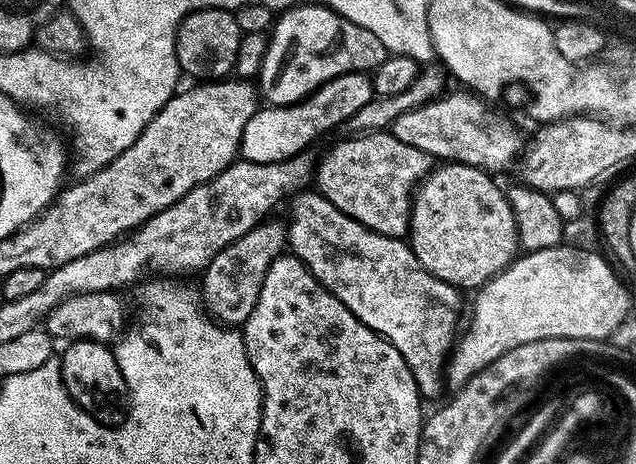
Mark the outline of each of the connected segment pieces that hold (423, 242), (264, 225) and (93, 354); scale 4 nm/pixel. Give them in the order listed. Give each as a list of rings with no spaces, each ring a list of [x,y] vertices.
[[[444,162],[433,167],[420,181],[412,197],[412,221],[408,223],[407,239],[410,241],[418,262],[434,278],[452,284],[458,289],[479,290],[492,277],[507,268],[521,251],[518,226],[514,222],[514,210],[510,210],[507,191],[495,184],[493,177],[483,168],[469,164]]]
[[[269,219],[267,222],[261,222],[254,226],[242,238],[230,242],[226,250],[214,254],[214,258],[204,267],[202,279],[204,279],[204,288],[202,287],[202,303],[211,319],[225,326],[242,326],[254,314],[254,306],[258,306],[258,294],[262,294],[262,282],[266,278],[266,270],[285,251],[288,244],[288,230],[283,223]]]
[[[74,340],[62,355],[64,385],[70,398],[99,424],[119,426],[128,417],[128,383],[116,361],[115,351],[99,340]]]

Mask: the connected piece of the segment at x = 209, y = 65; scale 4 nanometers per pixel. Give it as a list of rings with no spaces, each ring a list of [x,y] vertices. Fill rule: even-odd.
[[[203,8],[185,16],[176,31],[176,57],[180,63],[180,71],[185,77],[193,76],[196,82],[223,80],[233,75],[238,58],[238,42],[242,33],[236,21],[235,11],[226,8]]]

